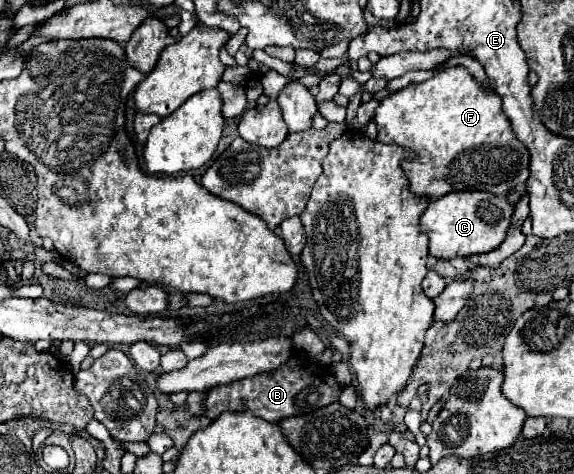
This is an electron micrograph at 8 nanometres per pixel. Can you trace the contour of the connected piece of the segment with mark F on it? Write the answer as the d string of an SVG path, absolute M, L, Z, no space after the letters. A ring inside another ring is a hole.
M456 66L438 72L434 78L406 86L386 96L376 108L374 122L378 126L378 138L382 144L396 144L414 154L412 160L402 160L402 168L410 180L410 188L418 196L436 200L448 192L460 190L484 190L496 196L504 196L508 190L522 186L528 180L528 150L514 136L508 118L502 112L502 100L496 92L484 92L480 84L468 74L468 70Z

